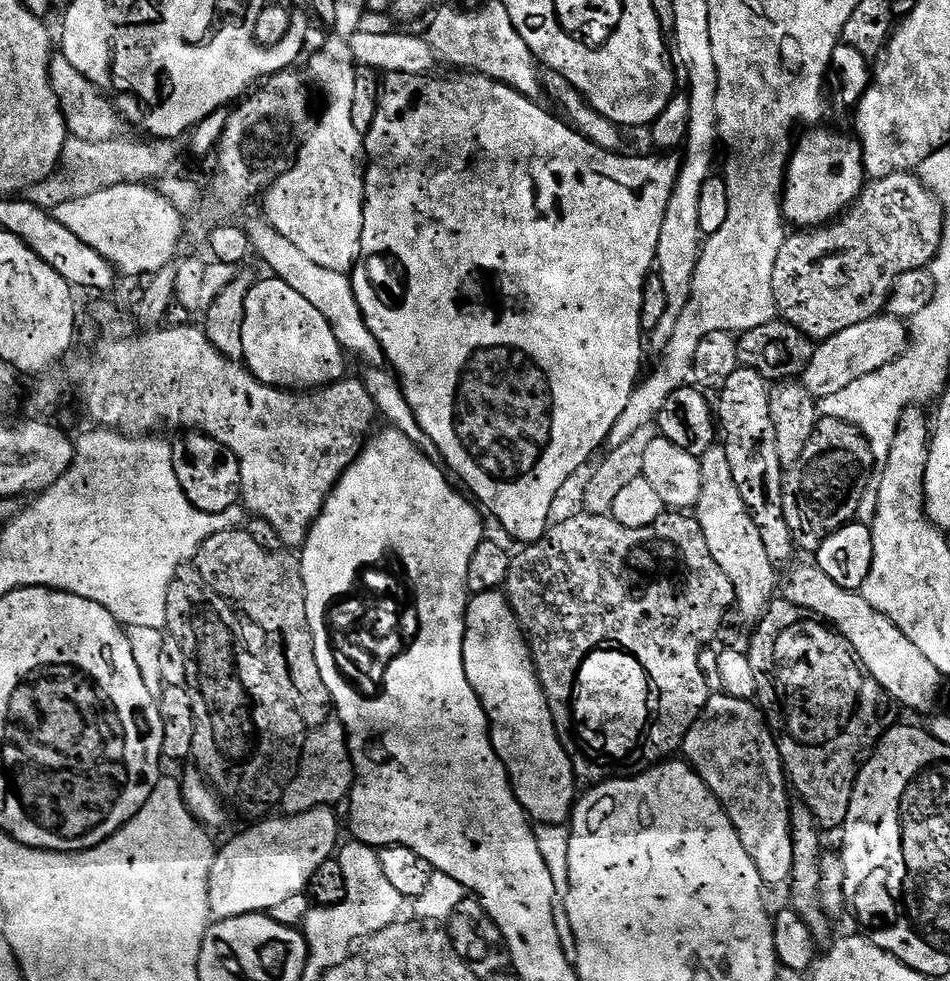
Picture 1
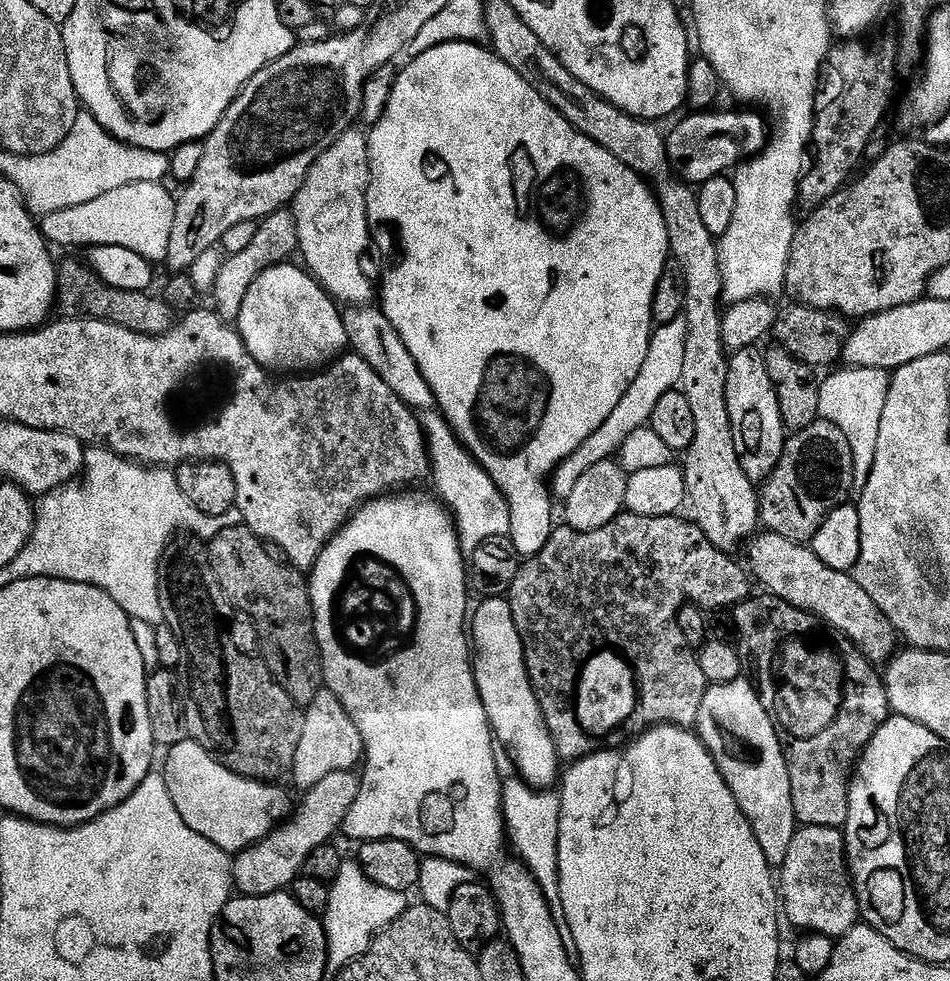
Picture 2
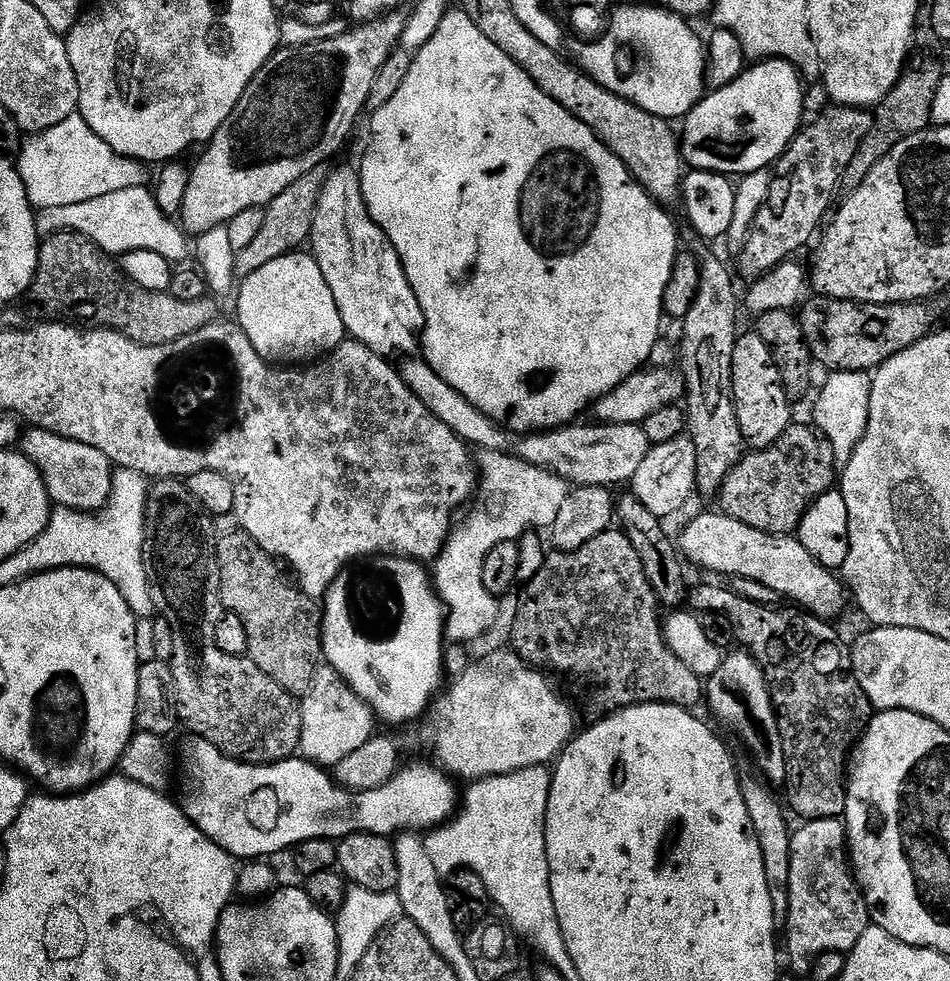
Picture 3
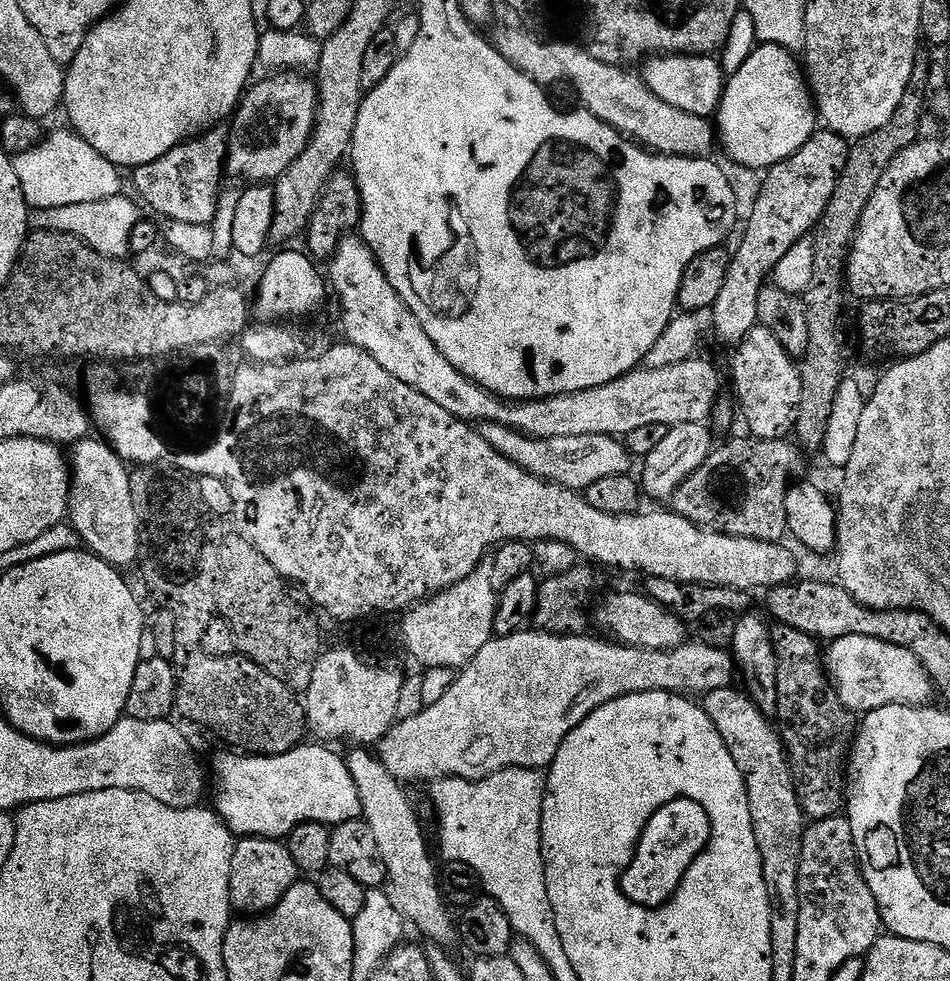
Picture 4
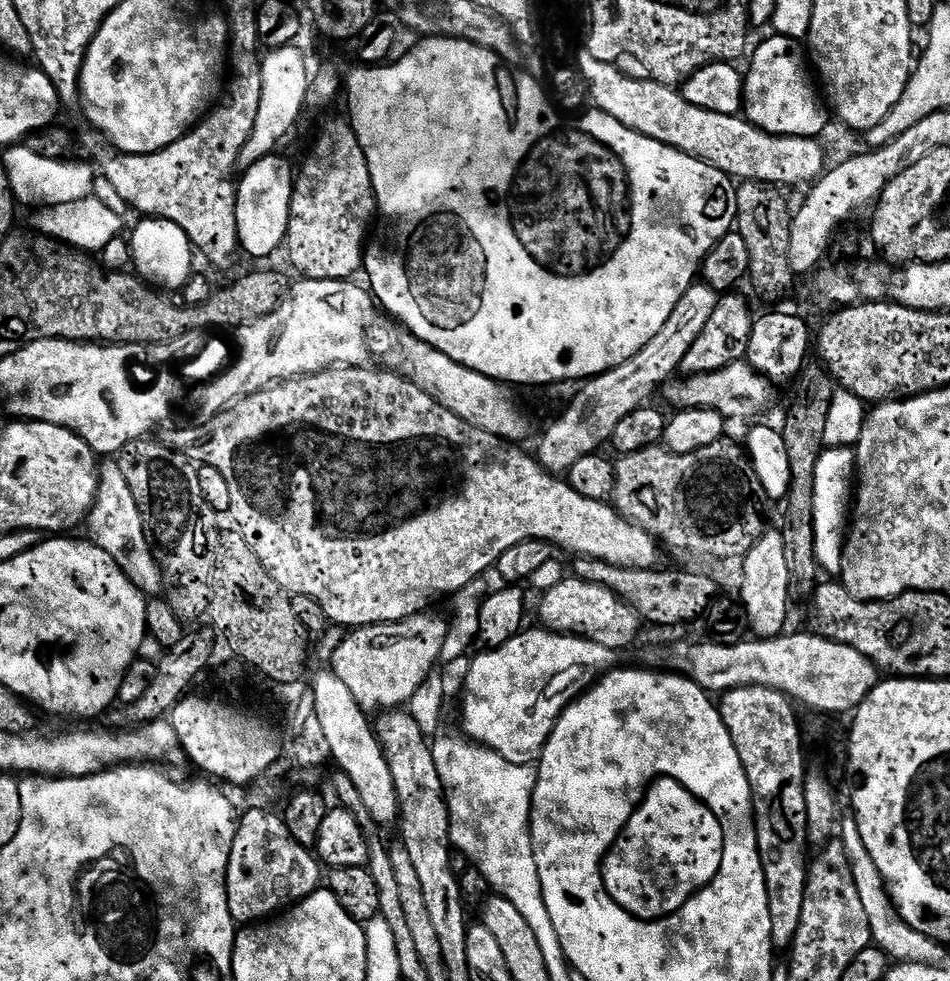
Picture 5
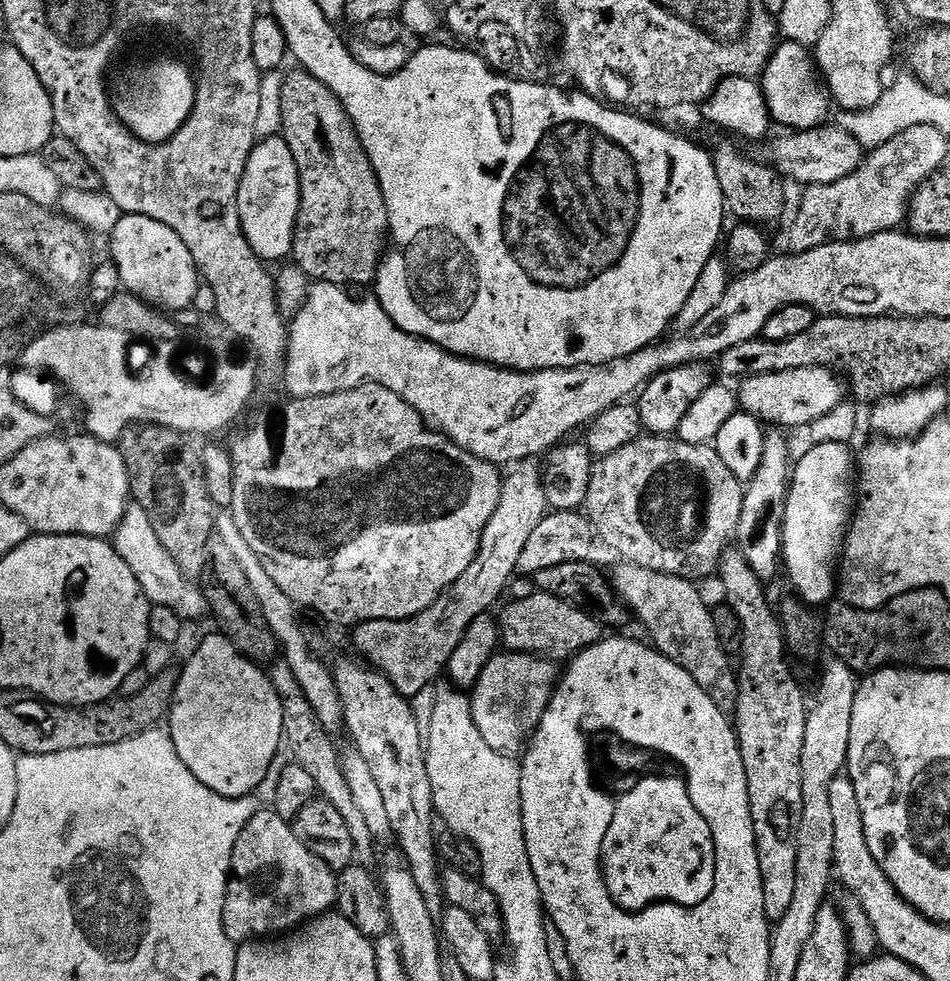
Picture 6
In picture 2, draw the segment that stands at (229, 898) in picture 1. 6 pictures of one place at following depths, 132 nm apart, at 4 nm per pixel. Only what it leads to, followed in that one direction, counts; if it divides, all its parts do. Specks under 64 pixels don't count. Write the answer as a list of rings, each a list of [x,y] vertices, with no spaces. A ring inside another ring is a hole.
[[[355,771],[339,772],[322,778],[318,786],[307,789],[300,809],[293,811],[290,822],[285,822],[252,848],[239,853],[232,862],[235,887],[246,896],[265,896],[285,891],[303,873],[304,863],[314,850],[327,845],[335,832],[344,826],[344,819],[360,793],[361,777]]]

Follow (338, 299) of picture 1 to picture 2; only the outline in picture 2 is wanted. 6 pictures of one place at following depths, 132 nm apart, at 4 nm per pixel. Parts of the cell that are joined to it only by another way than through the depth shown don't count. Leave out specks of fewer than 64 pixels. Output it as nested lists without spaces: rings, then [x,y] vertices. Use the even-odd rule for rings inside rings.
[[[352,306],[343,313],[344,326],[348,335],[348,348],[376,371],[378,378],[402,398],[402,402],[417,413],[427,412],[436,408],[436,399],[426,382],[422,378],[422,372],[418,370],[418,364],[414,362],[414,356],[406,350],[406,344],[402,342],[400,335],[394,330],[392,323],[384,317],[383,311],[364,306]]]

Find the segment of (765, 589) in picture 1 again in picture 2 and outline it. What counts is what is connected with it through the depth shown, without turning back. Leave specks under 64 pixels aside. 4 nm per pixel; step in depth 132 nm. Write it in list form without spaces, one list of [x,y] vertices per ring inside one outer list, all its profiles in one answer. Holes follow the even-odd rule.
[[[668,176],[662,177],[657,184],[654,184],[654,195],[660,203],[662,218],[666,222],[671,259],[676,260],[678,266],[682,266],[682,278],[686,278],[684,316],[688,321],[688,349],[679,387],[684,393],[686,402],[690,402],[690,411],[694,413],[694,442],[689,446],[683,457],[684,464],[682,463],[686,482],[686,500],[690,508],[692,504],[693,514],[691,515],[694,517],[694,523],[702,530],[702,534],[706,534],[706,538],[710,538],[710,542],[718,550],[732,554],[735,553],[735,548],[742,547],[744,543],[745,547],[761,527],[760,497],[757,485],[750,478],[746,478],[746,470],[742,470],[738,450],[734,450],[734,430],[730,426],[730,410],[726,406],[726,378],[730,356],[723,344],[724,312],[720,304],[722,305],[724,300],[724,291],[722,290],[720,249],[717,237],[712,235],[702,220],[697,189],[678,178]]]

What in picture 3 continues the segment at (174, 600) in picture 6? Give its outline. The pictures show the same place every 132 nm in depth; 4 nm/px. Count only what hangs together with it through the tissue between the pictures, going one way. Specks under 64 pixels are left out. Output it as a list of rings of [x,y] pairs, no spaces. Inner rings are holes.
[[[29,427],[21,435],[18,448],[42,474],[53,505],[93,514],[108,507],[108,500],[112,497],[114,465],[102,450],[94,450],[94,446],[34,427]]]

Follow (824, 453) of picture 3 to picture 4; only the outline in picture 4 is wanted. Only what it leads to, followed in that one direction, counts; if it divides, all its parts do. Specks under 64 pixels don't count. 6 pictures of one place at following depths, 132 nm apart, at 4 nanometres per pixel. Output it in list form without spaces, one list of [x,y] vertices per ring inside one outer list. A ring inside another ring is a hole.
[[[791,439],[782,440],[728,440],[724,445],[713,447],[712,453],[678,486],[678,490],[670,498],[671,511],[685,516],[699,528],[710,532],[721,532],[727,536],[741,536],[755,540],[783,541],[788,532],[786,522],[786,494],[793,483],[796,471],[800,468],[802,452]]]

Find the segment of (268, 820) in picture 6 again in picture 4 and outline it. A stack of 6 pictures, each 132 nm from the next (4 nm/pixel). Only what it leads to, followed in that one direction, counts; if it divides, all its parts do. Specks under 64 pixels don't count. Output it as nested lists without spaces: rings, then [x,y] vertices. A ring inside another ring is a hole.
[[[246,836],[237,839],[235,845],[236,849],[230,858],[230,902],[237,913],[255,918],[282,902],[286,890],[298,883],[298,871],[287,843],[280,840],[267,840],[265,836]]]

